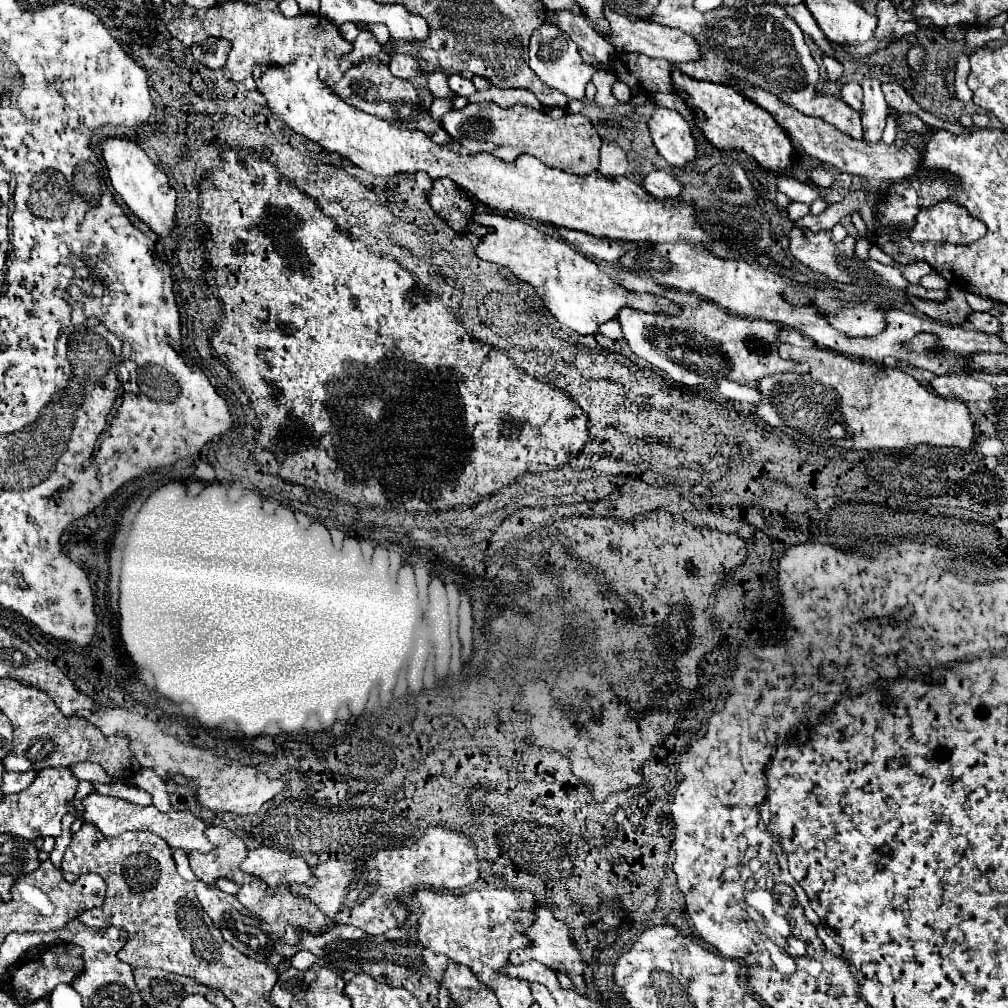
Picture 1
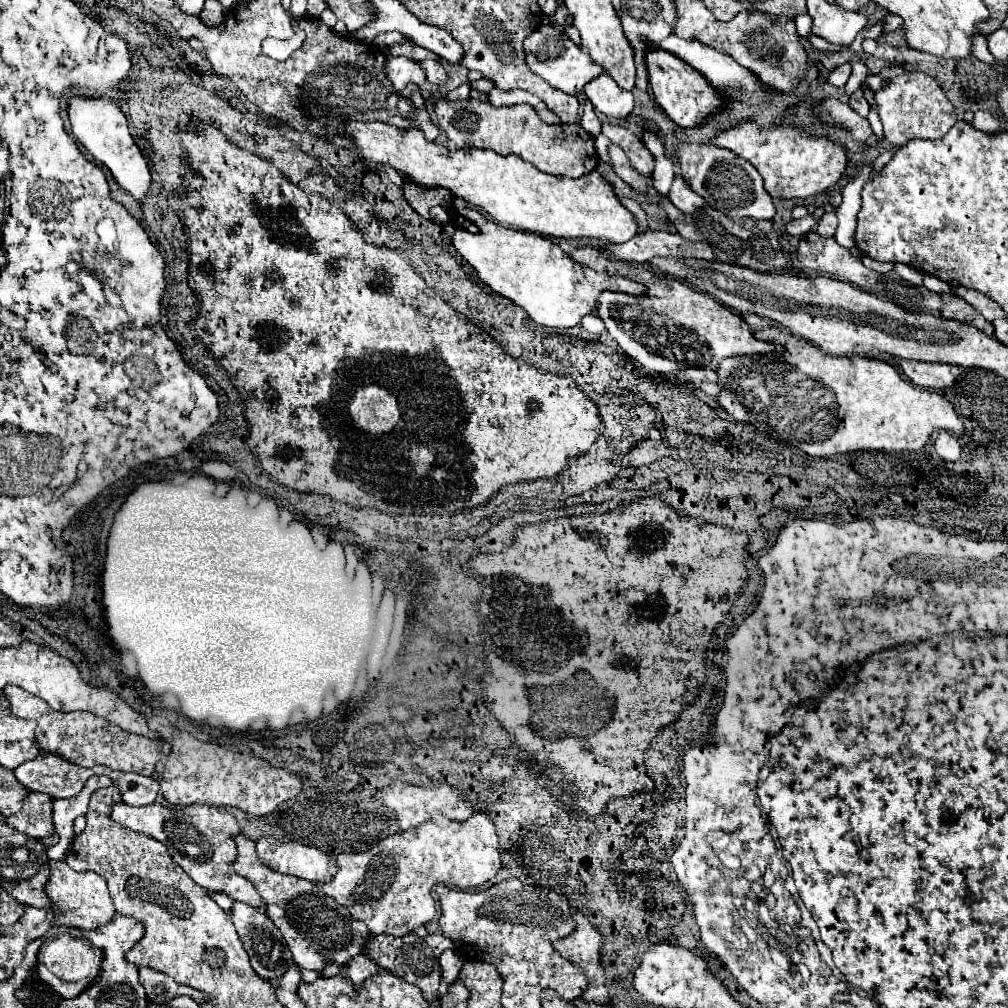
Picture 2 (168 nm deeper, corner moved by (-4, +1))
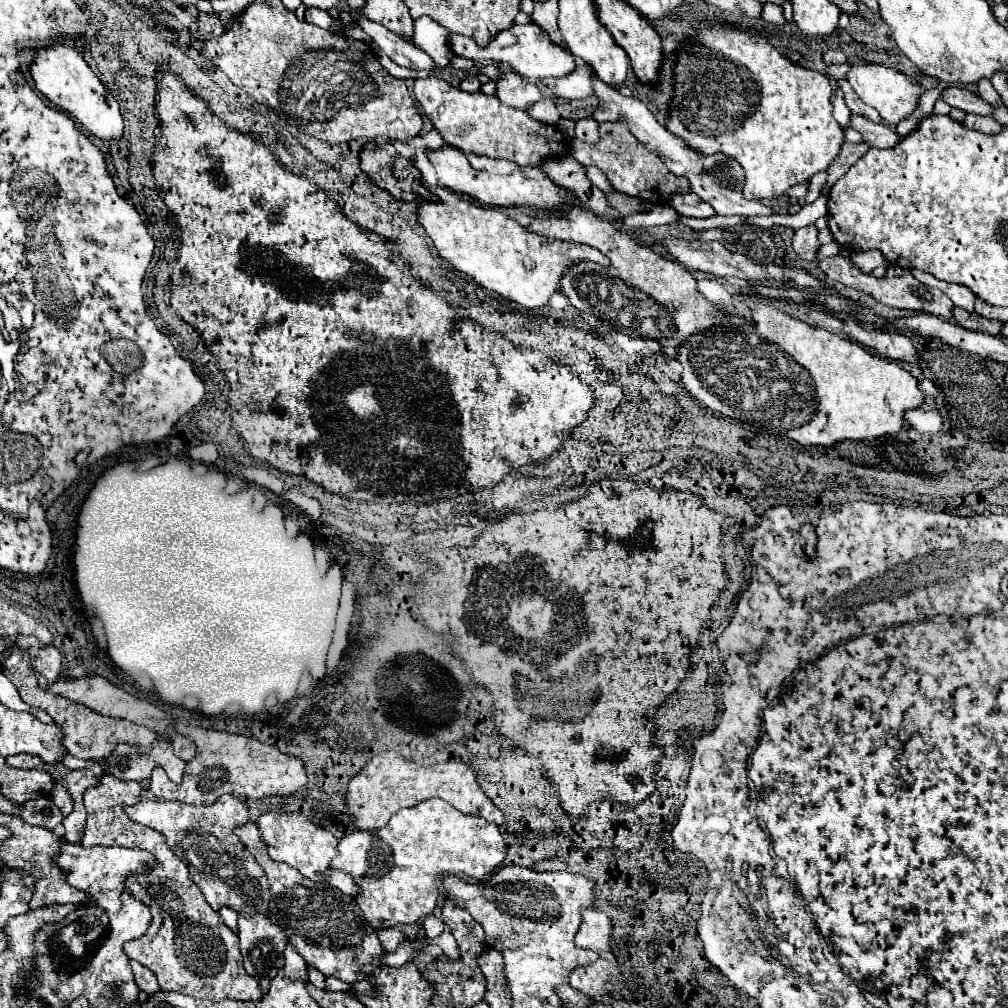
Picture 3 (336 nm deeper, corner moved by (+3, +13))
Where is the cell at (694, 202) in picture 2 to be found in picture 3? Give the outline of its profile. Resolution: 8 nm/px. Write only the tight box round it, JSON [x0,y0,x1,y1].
[671,192,715,218]

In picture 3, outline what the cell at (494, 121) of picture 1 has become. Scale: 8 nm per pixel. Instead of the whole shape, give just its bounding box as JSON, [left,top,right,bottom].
[413,74,567,166]

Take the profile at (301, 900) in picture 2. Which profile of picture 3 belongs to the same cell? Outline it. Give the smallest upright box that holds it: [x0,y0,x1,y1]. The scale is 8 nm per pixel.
[235,822,385,984]

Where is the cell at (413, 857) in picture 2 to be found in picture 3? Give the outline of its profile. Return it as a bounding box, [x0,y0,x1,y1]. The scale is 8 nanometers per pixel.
[331,798,507,930]

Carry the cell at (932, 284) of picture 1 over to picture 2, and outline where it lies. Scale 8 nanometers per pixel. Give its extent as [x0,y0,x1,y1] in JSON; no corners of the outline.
[894,264,922,286]

